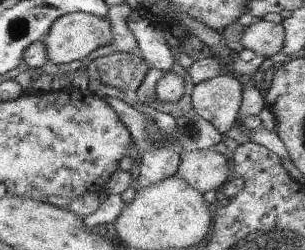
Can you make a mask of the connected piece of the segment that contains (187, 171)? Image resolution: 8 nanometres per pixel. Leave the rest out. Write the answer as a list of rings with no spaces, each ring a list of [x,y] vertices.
[[[212,149],[180,153],[180,165],[176,177],[188,181],[200,193],[216,191],[226,183],[228,177],[228,157]]]

